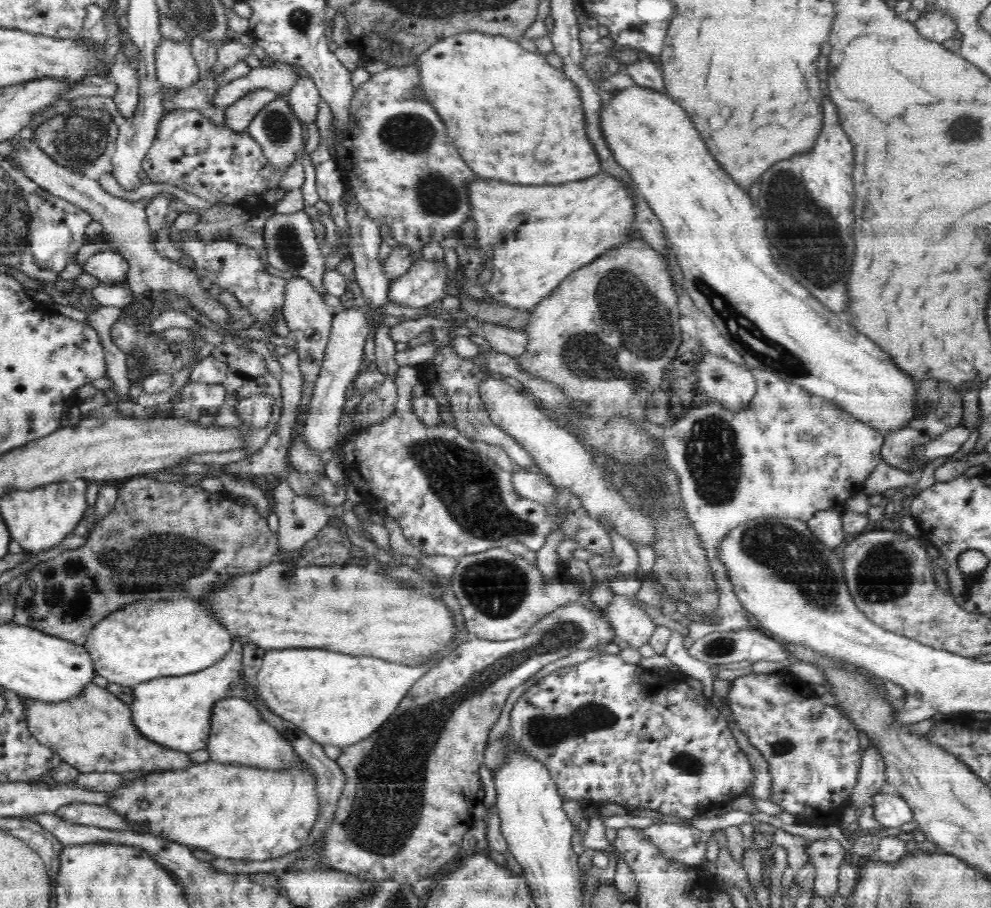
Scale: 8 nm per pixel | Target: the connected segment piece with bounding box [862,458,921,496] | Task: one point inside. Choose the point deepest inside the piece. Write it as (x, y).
(884, 477)

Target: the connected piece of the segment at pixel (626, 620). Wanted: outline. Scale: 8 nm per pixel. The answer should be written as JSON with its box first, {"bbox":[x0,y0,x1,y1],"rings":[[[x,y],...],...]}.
{"bbox":[606,595,657,649],"rings":[[[614,595],[606,612],[620,640],[634,649],[648,643],[657,627],[632,595]]]}

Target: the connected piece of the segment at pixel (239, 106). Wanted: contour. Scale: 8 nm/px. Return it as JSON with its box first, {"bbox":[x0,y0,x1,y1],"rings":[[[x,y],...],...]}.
{"bbox":[225,88,278,131],"rings":[[[267,88],[254,90],[250,94],[246,94],[242,98],[225,108],[225,124],[228,128],[235,131],[244,131],[252,122],[255,114],[260,112],[261,108],[268,102],[272,102],[278,95]]]}

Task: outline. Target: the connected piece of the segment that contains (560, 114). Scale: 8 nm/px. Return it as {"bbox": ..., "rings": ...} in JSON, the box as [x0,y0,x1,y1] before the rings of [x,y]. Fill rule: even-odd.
{"bbox":[415,32,601,185],"rings":[[[470,32],[455,35],[452,38],[438,41],[416,58],[415,66],[421,68],[420,86],[424,90],[426,100],[438,111],[438,115],[447,128],[447,133],[454,143],[459,155],[465,163],[475,172],[476,176],[485,179],[498,179],[507,183],[518,183],[519,185],[555,185],[563,182],[572,182],[590,178],[601,172],[601,162],[598,153],[594,152],[592,142],[586,137],[586,126],[584,108],[582,108],[582,97],[576,83],[564,73],[564,70],[552,68],[546,61],[546,57],[538,52],[525,50],[517,41],[500,35],[490,35],[480,32]]]}

